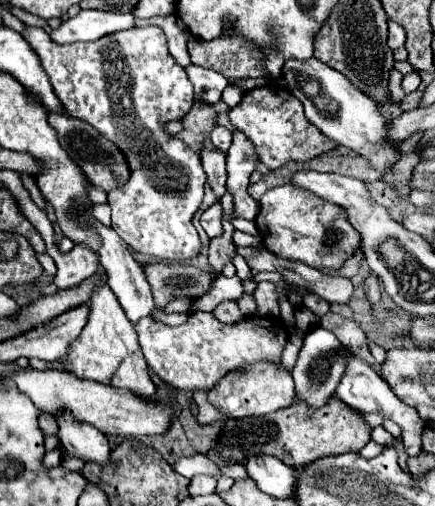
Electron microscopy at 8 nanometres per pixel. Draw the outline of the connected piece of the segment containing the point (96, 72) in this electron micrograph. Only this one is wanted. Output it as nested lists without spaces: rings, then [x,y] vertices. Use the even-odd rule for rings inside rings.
[[[148,25],[130,31],[116,31],[98,41],[90,43],[70,43],[58,45],[46,35],[44,29],[26,27],[24,39],[38,53],[42,67],[46,69],[54,93],[70,113],[98,129],[104,137],[114,141],[130,163],[130,179],[122,189],[112,189],[108,193],[108,203],[112,207],[112,229],[142,255],[156,257],[160,261],[186,261],[200,253],[198,231],[192,225],[194,213],[202,205],[206,173],[202,169],[200,157],[188,149],[182,141],[166,135],[162,123],[172,119],[182,119],[194,105],[194,91],[184,67],[180,67],[168,53],[166,35],[158,25]]]

